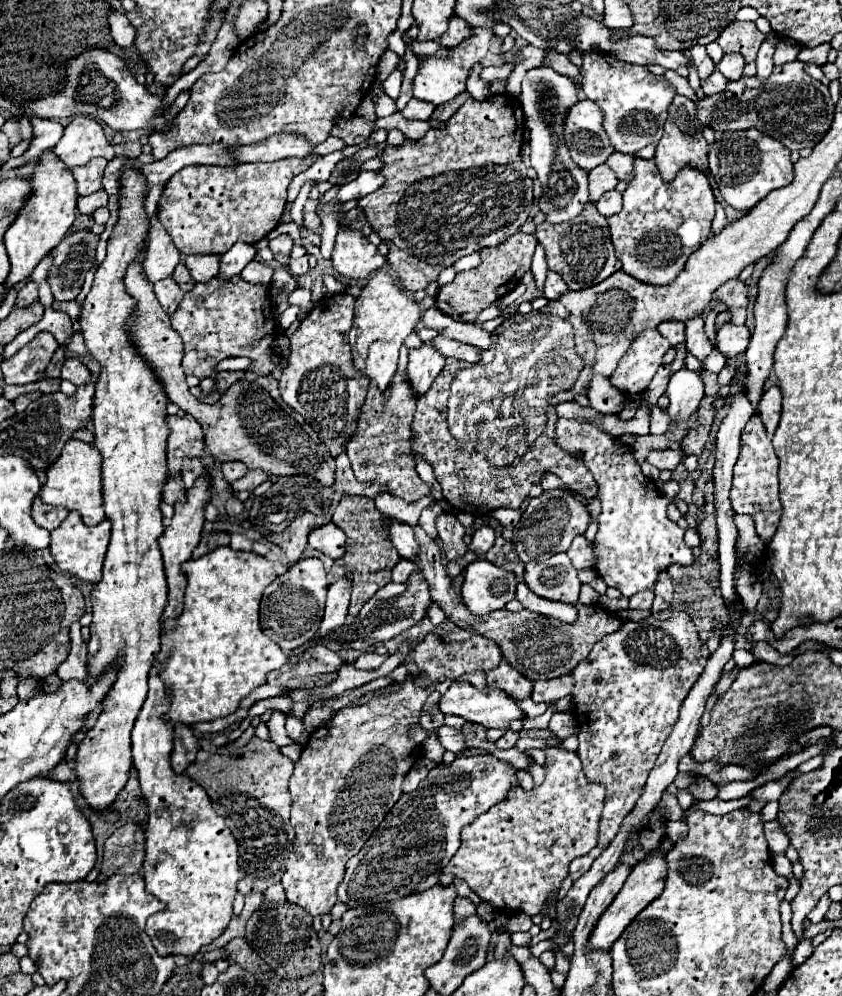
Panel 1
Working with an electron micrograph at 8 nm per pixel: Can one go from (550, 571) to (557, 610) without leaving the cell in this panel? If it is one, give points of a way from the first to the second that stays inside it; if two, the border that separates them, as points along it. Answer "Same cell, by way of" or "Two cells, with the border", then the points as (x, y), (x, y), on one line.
Two cells, with the border (522, 579), (526, 582), (526, 585), (536, 595), (539, 595), (544, 599), (549, 599), (550, 601), (559, 601), (562, 603), (575, 604)

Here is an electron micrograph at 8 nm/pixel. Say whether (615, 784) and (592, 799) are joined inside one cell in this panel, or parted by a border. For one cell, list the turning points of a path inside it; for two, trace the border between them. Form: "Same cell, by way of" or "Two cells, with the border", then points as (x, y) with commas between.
Two cells, with the border (587, 854), (593, 851), (594, 847), (598, 846), (606, 787), (599, 783), (592, 783), (586, 777), (577, 752)

